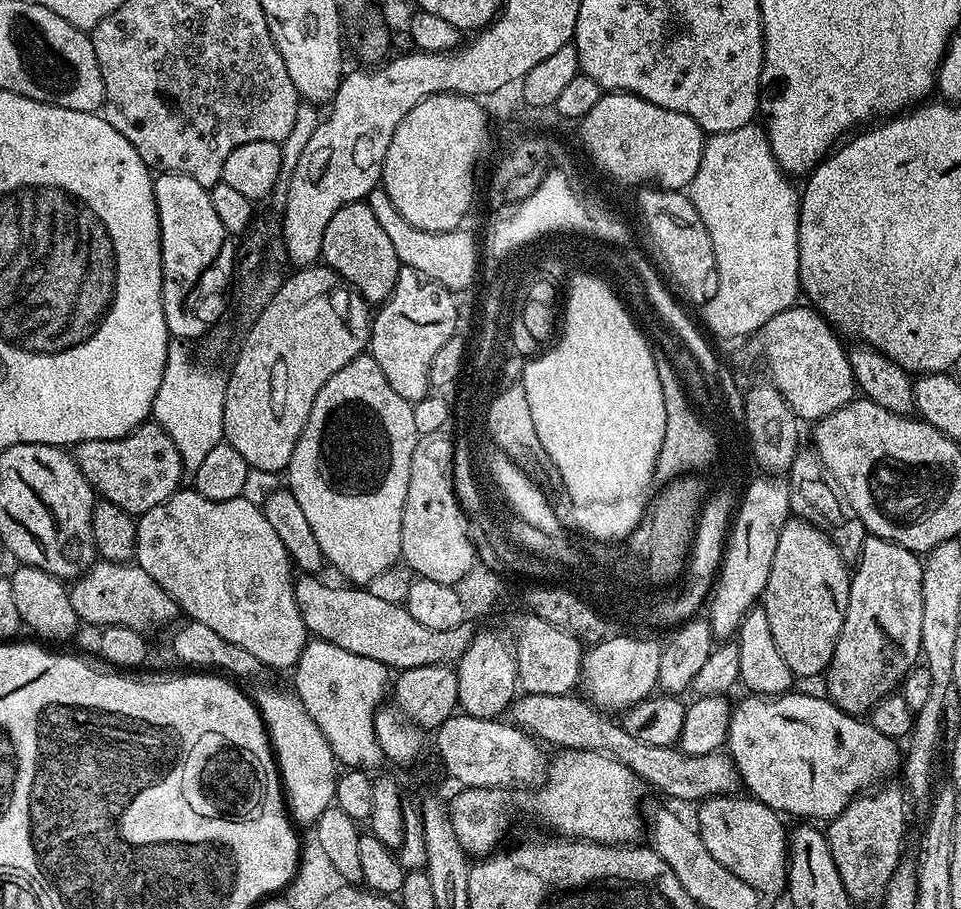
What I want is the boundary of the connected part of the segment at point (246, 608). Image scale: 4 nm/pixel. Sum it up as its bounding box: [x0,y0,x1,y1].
[134,490,310,669]

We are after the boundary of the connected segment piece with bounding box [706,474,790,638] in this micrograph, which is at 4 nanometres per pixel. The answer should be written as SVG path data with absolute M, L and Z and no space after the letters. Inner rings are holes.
M760 474L757 480L751 480L747 481L735 509L718 575L706 604L706 619L716 638L735 637L744 615L763 597L770 578L770 562L774 562L774 549L778 546L778 534L790 519L788 486L784 480L772 474Z

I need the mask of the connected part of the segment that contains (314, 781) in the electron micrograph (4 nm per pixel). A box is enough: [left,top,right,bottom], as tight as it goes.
[254,688,338,825]

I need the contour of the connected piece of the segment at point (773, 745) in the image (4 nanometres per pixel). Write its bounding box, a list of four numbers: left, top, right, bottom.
[726,690,902,822]

